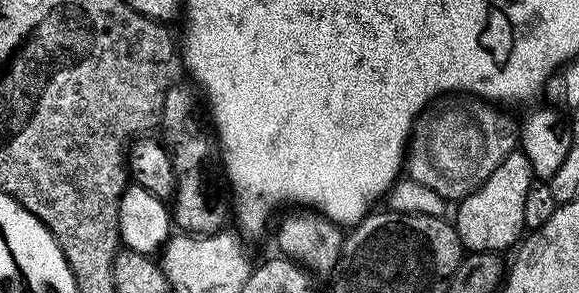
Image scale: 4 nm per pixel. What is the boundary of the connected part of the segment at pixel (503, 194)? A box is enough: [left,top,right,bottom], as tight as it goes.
[454,152,533,254]

